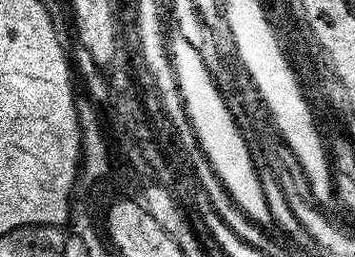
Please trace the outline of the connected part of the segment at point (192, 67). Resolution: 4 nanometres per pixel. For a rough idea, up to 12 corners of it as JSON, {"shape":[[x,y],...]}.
{"shape":[[177,32],[169,61],[203,154],[239,214],[275,218],[237,128],[197,48]]}

